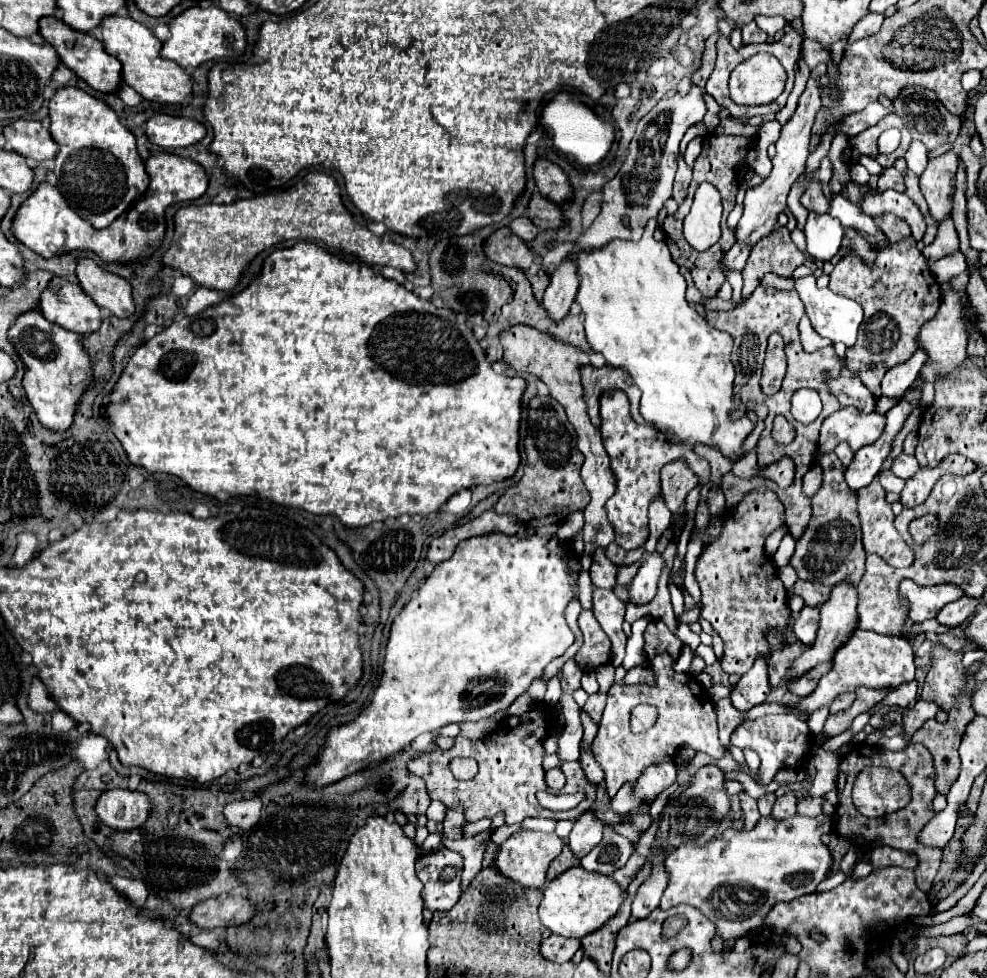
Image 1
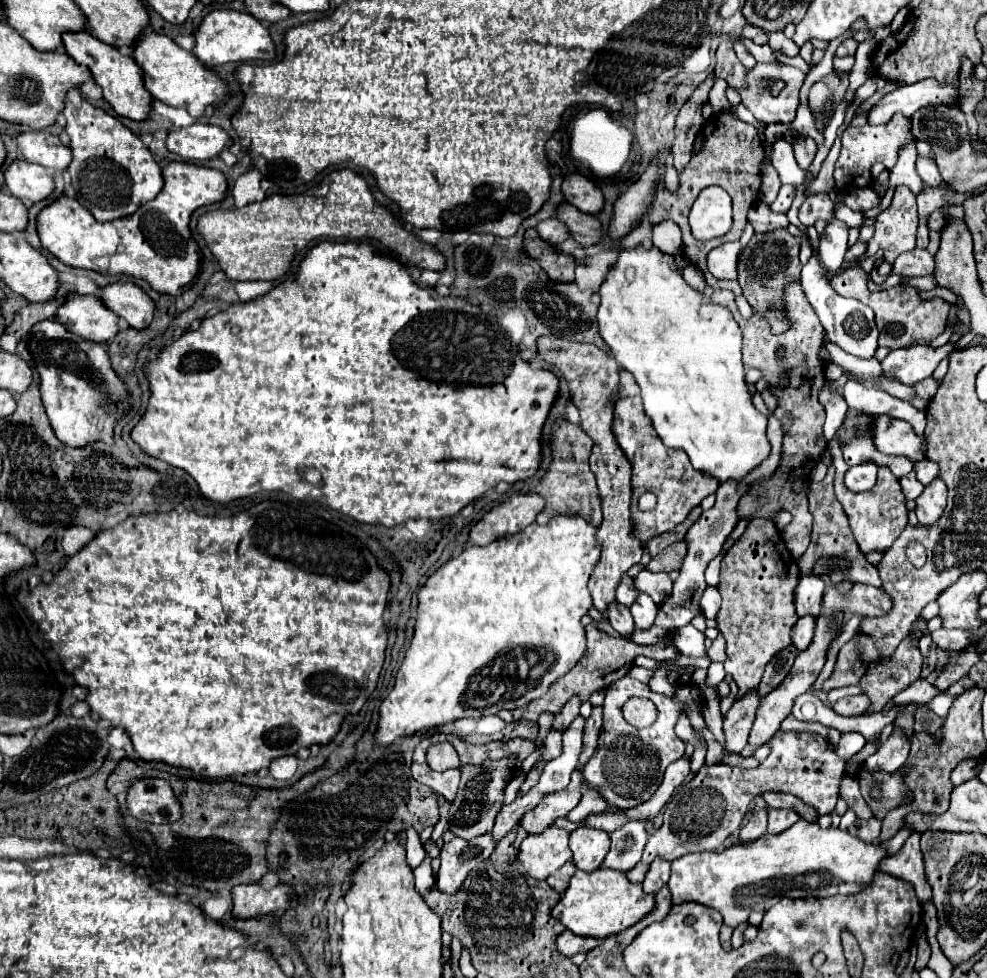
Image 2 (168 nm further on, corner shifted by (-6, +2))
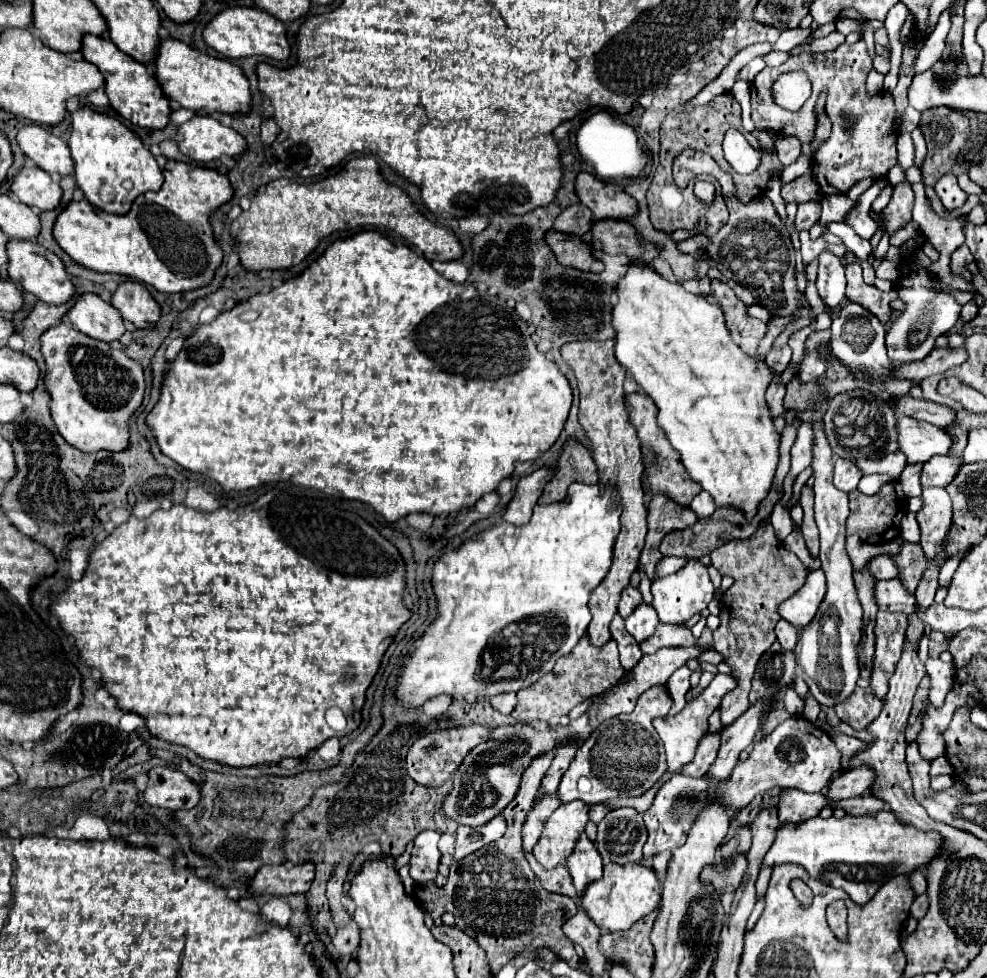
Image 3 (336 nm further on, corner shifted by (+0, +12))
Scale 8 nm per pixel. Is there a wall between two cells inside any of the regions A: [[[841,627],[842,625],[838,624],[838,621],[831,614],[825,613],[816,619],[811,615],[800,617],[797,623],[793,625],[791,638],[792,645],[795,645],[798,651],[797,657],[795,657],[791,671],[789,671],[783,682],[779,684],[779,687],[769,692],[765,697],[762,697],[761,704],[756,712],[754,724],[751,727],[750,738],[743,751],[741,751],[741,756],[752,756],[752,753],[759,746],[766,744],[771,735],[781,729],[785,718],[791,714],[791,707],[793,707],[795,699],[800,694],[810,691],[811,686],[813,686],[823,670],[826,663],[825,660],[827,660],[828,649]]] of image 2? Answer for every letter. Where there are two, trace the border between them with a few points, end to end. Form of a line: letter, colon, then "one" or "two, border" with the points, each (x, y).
A: two, border (816, 619), (811, 641), (804, 649), (798, 651)

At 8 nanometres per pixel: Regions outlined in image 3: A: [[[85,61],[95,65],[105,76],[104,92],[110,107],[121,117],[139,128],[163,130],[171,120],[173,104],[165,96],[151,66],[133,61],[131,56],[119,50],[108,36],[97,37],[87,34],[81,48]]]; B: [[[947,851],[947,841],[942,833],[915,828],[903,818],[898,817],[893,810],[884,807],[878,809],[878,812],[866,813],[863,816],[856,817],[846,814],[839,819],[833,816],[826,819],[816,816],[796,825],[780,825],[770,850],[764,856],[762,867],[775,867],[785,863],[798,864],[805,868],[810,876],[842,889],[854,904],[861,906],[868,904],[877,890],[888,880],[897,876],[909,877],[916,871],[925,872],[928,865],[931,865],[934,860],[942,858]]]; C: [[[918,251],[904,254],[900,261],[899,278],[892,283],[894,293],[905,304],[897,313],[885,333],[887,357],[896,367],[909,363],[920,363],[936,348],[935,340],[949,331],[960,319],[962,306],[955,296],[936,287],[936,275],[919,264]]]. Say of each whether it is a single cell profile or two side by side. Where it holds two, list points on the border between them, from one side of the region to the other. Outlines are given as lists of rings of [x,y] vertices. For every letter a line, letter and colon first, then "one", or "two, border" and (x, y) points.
A: one
B: one
C: one

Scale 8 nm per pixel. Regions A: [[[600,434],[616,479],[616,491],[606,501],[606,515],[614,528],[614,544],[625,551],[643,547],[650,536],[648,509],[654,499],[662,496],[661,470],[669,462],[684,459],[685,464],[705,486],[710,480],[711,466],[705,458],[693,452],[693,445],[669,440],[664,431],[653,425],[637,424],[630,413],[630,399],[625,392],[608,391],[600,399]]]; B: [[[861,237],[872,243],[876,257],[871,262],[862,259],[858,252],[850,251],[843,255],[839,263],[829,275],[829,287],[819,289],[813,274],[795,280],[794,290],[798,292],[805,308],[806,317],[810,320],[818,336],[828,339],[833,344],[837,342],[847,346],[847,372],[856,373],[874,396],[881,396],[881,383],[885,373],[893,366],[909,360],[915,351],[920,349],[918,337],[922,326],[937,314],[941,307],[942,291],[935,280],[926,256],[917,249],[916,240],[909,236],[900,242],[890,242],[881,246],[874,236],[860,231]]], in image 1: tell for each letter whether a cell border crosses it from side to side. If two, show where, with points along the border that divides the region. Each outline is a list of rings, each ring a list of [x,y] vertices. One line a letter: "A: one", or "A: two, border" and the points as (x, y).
A: one
B: two, border (828, 289), (840, 295), (850, 297), (863, 310), (863, 318), (855, 342), (848, 349)

